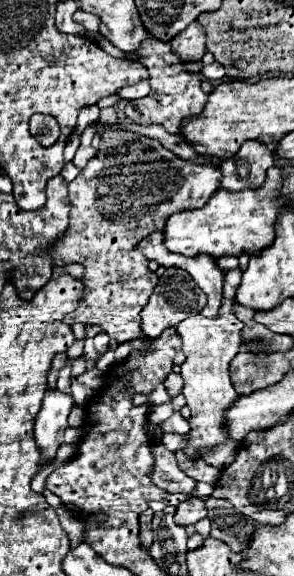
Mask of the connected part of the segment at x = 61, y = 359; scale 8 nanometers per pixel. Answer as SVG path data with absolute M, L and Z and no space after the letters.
M57 354L55 358L53 358L51 372L49 372L49 378L47 378L49 388L55 388L55 384L57 384L57 376L59 376L59 370L61 370L67 362L69 362L69 360L67 360L67 356L65 356L65 354Z

